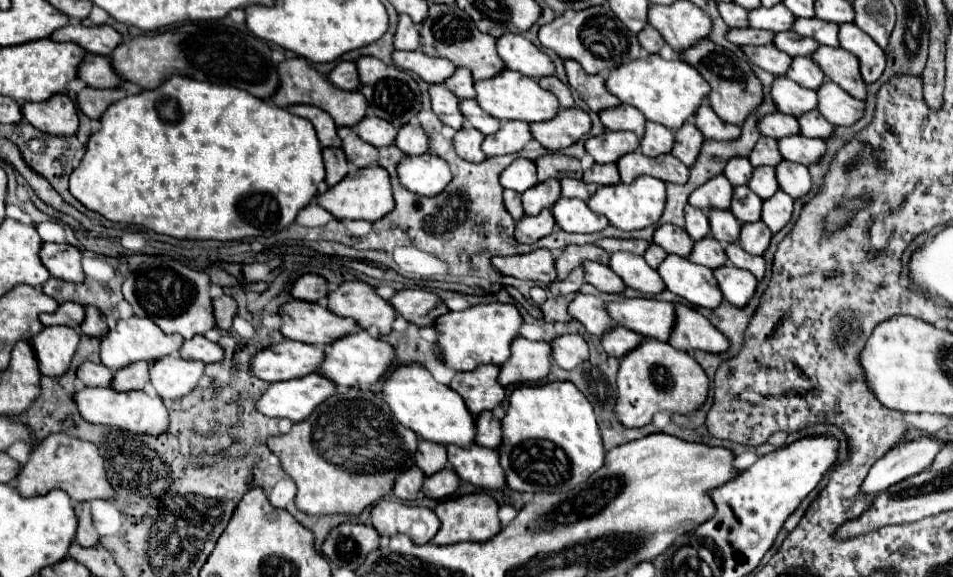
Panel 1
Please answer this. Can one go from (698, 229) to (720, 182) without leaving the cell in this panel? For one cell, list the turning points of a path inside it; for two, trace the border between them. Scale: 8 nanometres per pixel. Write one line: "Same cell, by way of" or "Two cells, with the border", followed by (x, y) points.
Two cells, with the border (688, 204), (692, 205), (694, 208), (701, 209), (701, 211), (707, 212)

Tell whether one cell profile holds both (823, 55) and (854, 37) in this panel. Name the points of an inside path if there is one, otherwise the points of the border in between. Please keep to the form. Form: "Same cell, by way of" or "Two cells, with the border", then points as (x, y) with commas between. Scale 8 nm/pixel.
Two cells, with the border (840, 46), (843, 49), (850, 51), (858, 59), (858, 64), (860, 65), (860, 72), (862, 78), (868, 84)

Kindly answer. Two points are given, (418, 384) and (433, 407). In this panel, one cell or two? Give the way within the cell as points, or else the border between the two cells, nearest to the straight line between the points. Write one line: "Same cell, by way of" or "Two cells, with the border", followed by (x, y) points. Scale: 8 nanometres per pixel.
Same cell, by way of (428, 396)

